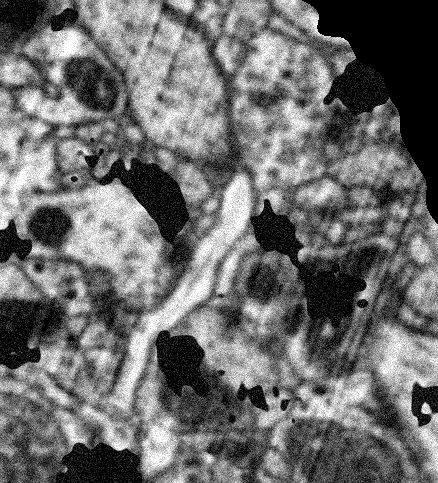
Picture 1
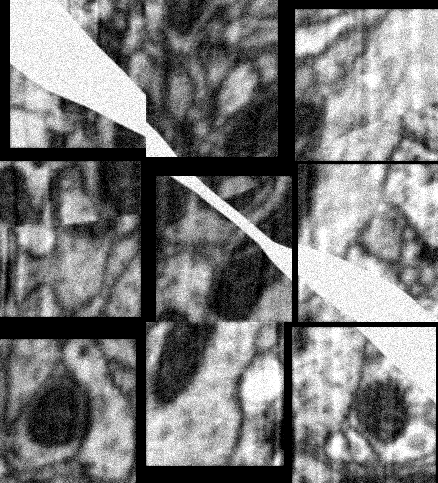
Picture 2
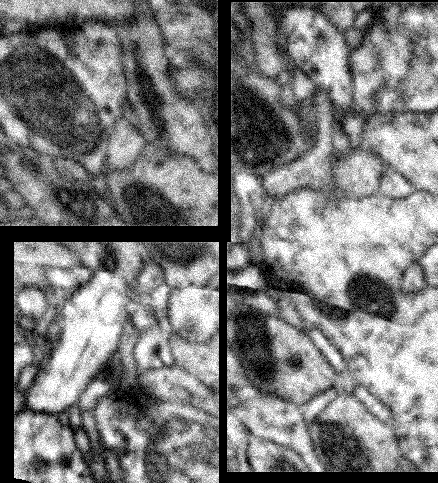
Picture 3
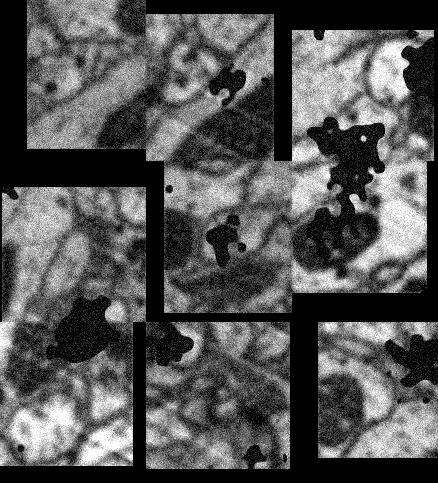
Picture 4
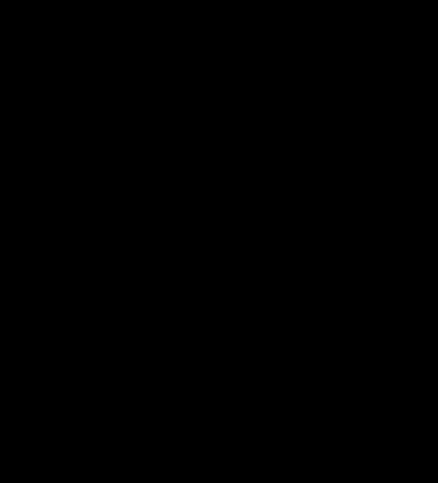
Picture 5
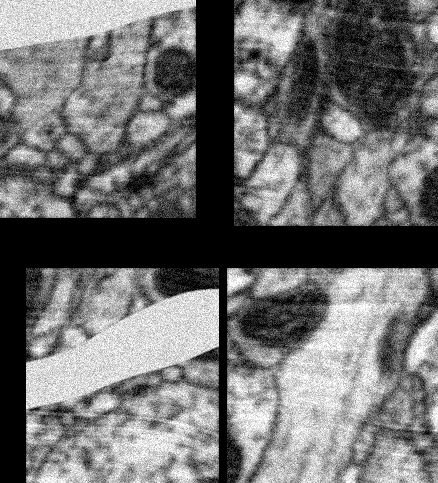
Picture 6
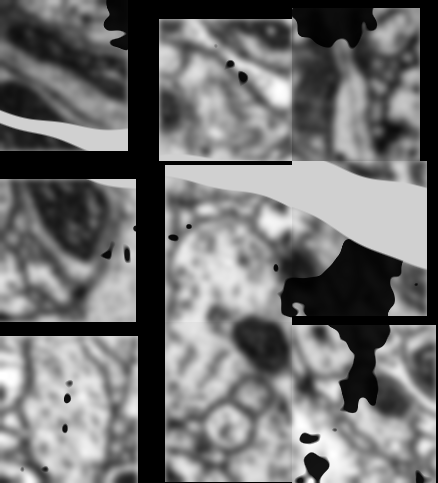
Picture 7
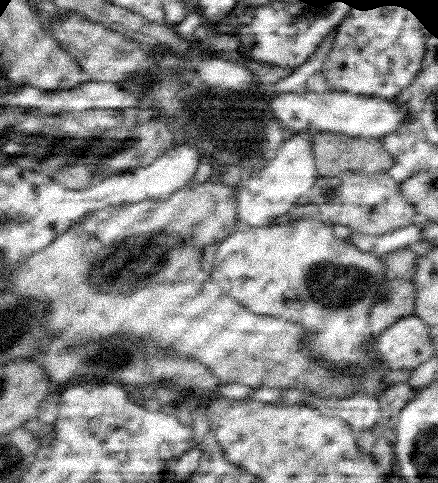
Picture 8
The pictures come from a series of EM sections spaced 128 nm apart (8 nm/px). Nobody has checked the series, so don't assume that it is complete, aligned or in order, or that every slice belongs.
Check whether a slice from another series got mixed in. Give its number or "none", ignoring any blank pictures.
none

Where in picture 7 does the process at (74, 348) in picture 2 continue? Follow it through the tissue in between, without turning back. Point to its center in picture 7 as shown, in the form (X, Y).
(229, 429)

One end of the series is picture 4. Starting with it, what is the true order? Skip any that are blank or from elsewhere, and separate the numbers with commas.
4, 2, 6, 8, 7, 3, 1

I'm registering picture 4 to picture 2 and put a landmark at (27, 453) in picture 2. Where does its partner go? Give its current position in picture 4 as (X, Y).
(171, 294)

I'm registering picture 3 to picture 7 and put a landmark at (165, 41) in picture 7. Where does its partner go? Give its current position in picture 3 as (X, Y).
(105, 134)

